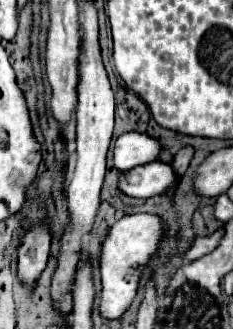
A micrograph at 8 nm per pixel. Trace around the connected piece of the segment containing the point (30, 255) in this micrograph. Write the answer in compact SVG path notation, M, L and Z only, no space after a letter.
M30 227L18 249L18 275L28 287L36 283L50 253L50 233L46 227Z

